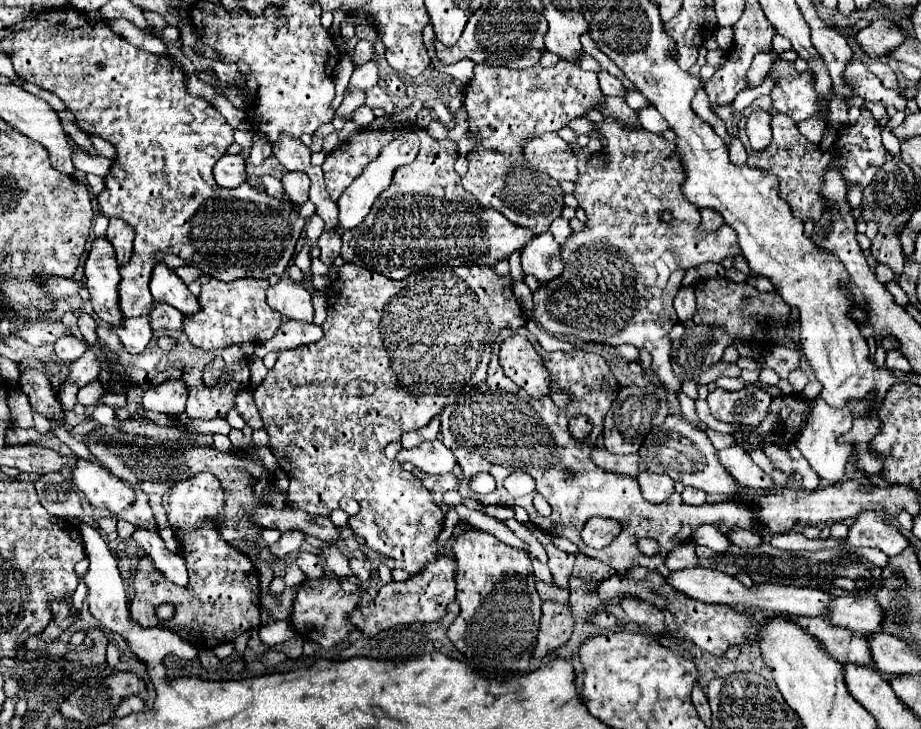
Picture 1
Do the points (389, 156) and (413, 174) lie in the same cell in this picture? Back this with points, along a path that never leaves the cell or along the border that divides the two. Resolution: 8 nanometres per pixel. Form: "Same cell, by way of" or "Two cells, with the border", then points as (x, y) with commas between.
Two cells, with the border (368, 215), (372, 205), (392, 184), (395, 172), (400, 167), (412, 164), (418, 156), (420, 140), (415, 134), (414, 127)

